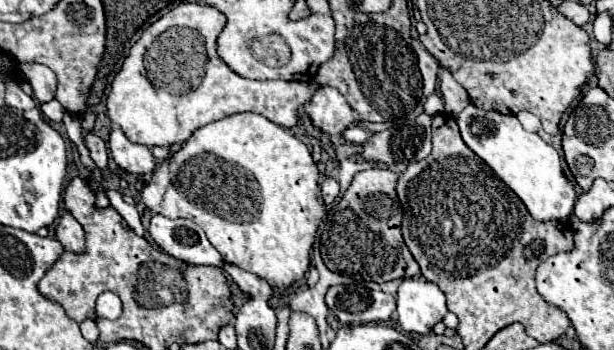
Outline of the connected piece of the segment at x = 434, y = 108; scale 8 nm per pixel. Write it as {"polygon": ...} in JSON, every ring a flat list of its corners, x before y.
{"polygon":[[430,95,428,99,426,99,426,103,424,103,424,111,428,113,428,115,438,115,438,113,444,113,444,101,440,99,440,95]]}

